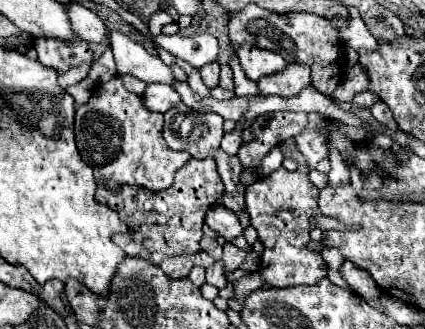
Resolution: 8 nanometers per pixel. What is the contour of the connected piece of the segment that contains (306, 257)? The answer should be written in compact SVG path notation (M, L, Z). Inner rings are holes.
M299 166L295 172L279 168L271 176L267 178L263 176L255 184L246 188L245 208L249 212L251 225L255 226L259 240L265 246L265 254L263 254L261 270L259 270L265 284L275 286L275 288L287 288L287 286L319 282L321 278L327 276L327 266L323 258L319 258L319 252L307 250L307 242L311 240L309 232L313 228L360 229L360 225L349 226L335 218L323 215L319 212L317 200L319 200L319 188L311 184L307 166Z

